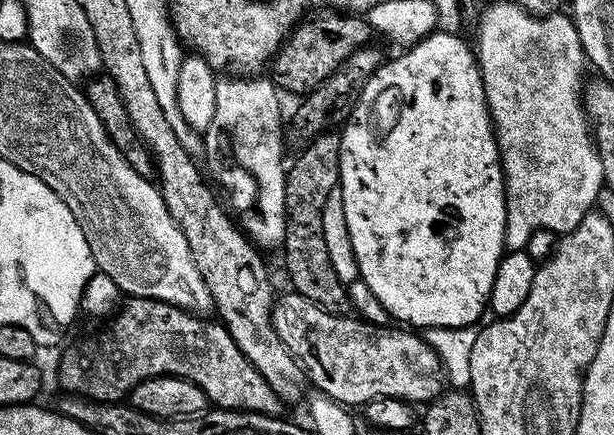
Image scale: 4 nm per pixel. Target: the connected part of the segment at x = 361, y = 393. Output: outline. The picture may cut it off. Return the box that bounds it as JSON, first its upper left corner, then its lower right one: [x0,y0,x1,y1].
[271,291,445,407]

